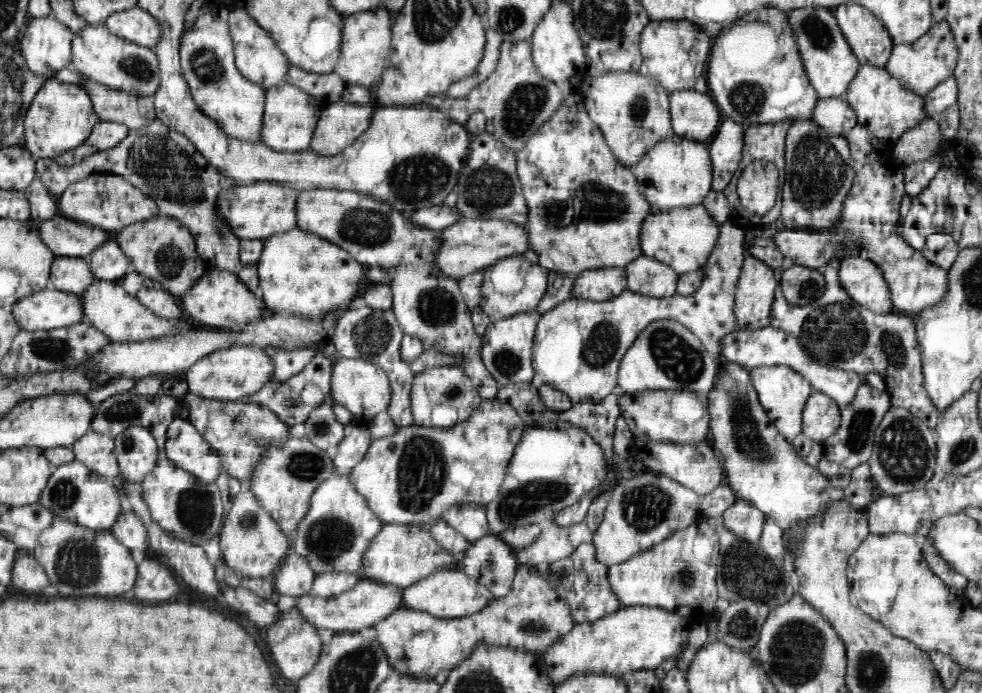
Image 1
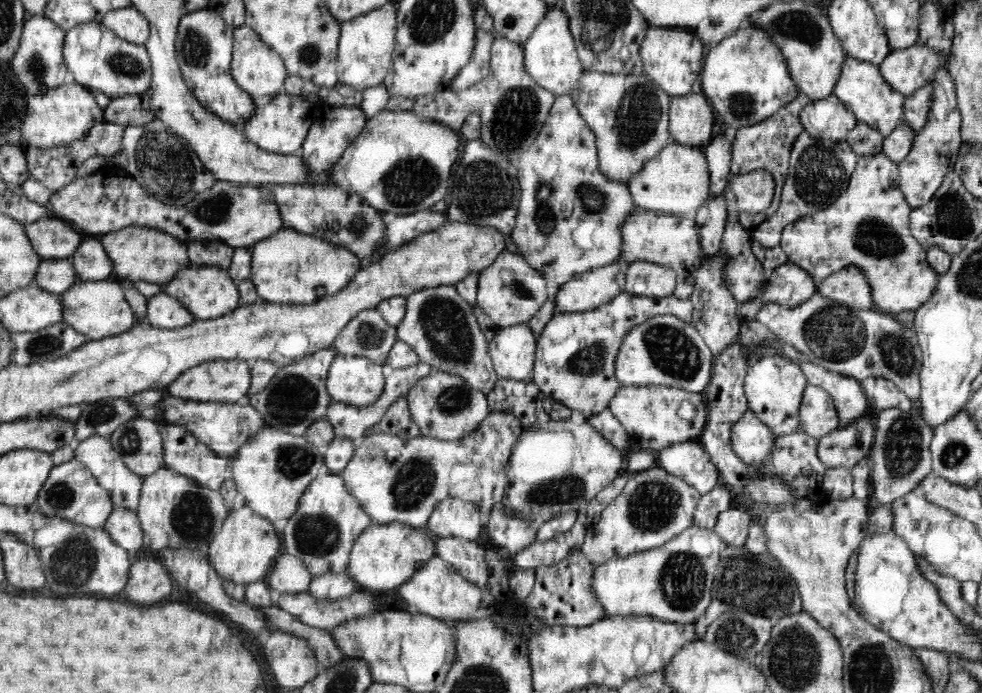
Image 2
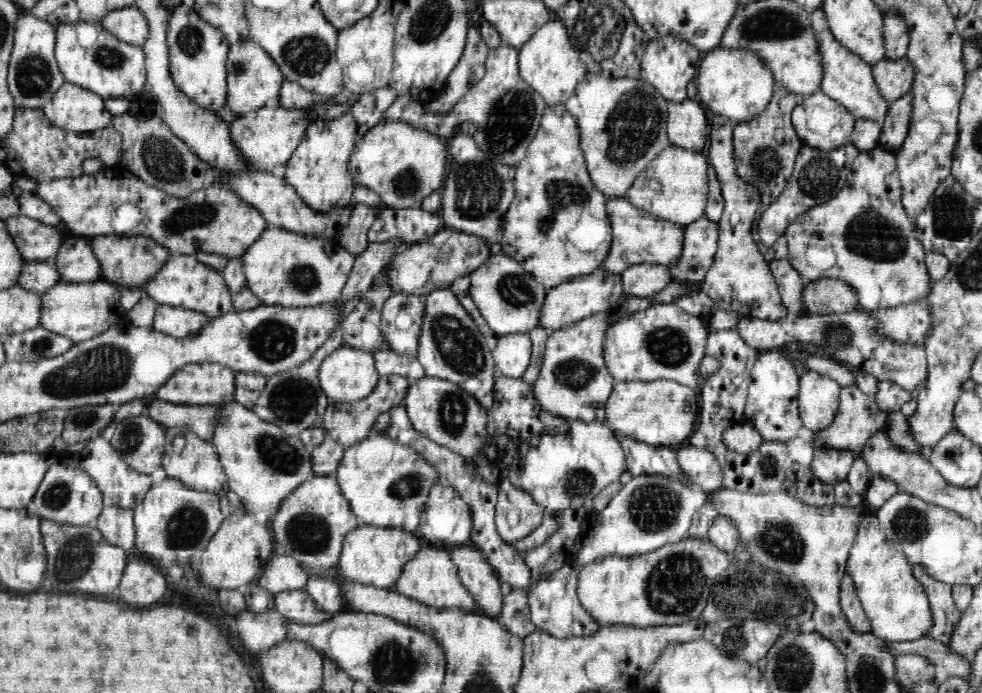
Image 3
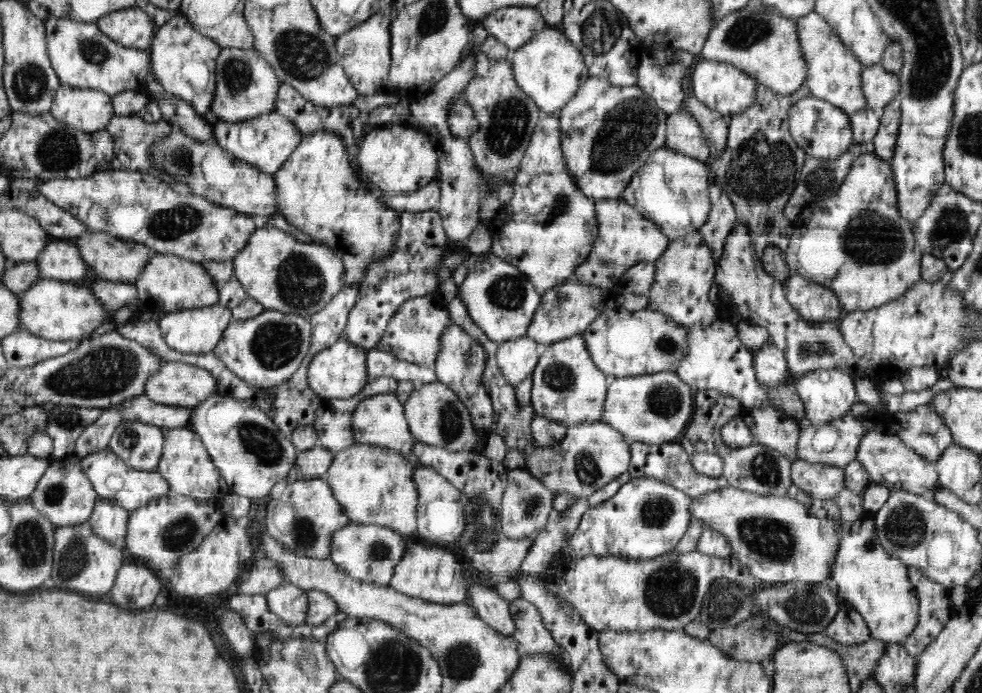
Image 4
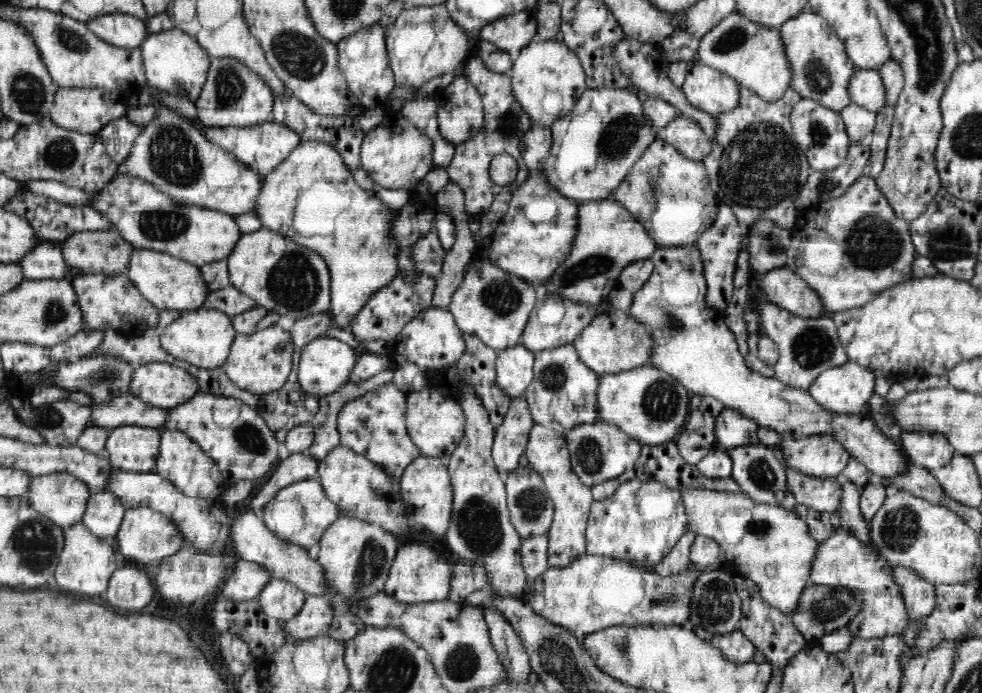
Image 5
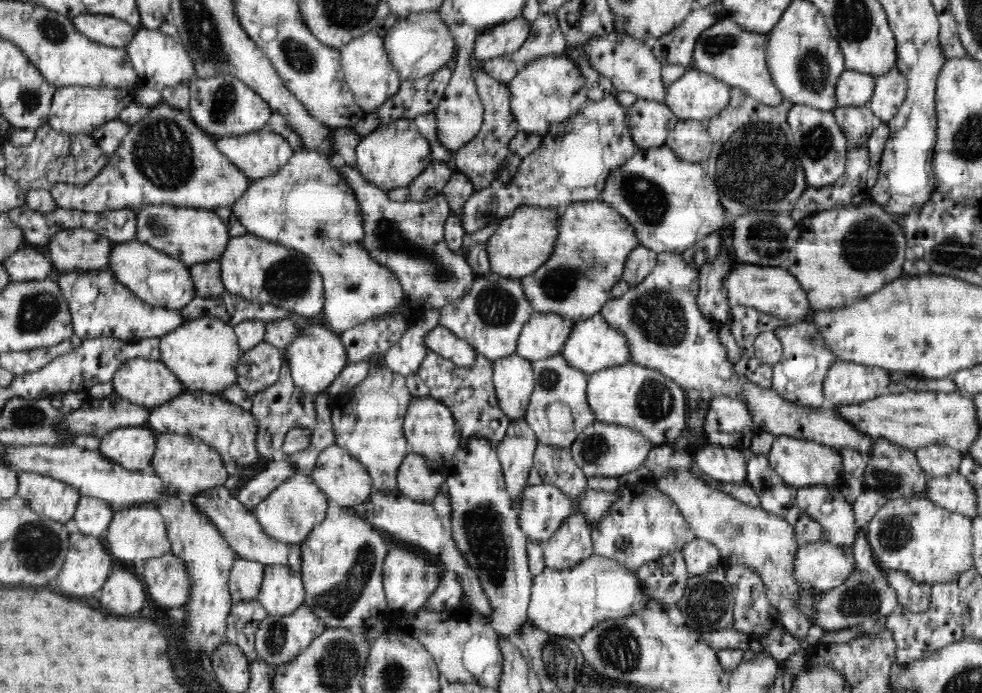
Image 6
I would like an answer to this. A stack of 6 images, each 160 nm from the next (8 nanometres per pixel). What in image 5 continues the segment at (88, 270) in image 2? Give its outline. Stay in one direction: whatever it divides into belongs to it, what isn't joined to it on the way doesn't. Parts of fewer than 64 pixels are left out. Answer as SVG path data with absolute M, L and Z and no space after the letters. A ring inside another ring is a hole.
M39 241L22 259L19 265L24 279L62 280L68 274L64 255L60 252L60 247L56 247L56 243L51 245Z

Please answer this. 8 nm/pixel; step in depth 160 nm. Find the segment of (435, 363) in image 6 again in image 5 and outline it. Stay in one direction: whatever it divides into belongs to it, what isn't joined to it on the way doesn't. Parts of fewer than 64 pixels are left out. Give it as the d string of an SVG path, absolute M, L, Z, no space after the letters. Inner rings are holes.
M464 334L463 339L466 341L466 354L456 363L434 369L425 369L427 380L429 380L428 386L442 389L444 393L456 400L459 400L461 397L462 387L466 385L472 386L476 397L480 398L480 402L488 411L490 422L494 427L500 426L508 412L511 398L504 394L504 389L498 386L496 380L495 362L498 352L496 352L496 349L486 346L477 336Z

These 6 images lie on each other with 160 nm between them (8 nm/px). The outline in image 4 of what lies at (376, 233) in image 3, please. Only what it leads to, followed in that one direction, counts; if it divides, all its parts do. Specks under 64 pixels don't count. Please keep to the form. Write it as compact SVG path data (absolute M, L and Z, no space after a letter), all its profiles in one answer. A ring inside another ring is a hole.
M438 211L399 213L399 235L395 240L395 251L378 264L372 264L368 270L360 285L358 300L349 310L343 338L365 350L379 348L388 321L406 299L435 295L438 286L435 272L442 266L443 252L448 244L450 242Z

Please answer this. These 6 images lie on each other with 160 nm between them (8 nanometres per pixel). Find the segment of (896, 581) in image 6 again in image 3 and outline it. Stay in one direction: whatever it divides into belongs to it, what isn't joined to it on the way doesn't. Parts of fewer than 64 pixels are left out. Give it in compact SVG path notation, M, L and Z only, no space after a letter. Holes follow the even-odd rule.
M912 565L912 568L916 579L924 585L929 608L932 610L932 628L928 628L928 637L945 643L952 636L961 614L952 599L951 585L934 580L921 565Z

